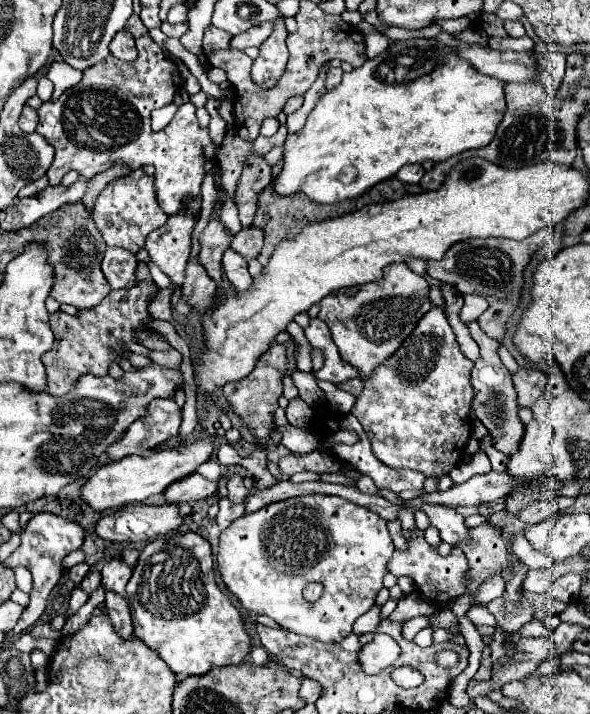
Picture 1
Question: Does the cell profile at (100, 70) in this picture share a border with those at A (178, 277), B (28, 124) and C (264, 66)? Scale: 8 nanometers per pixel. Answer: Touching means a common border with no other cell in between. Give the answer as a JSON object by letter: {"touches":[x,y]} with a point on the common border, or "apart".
{"A":{"touches":[188,212]},"B":{"touches":[38,120]},"C":"apart"}

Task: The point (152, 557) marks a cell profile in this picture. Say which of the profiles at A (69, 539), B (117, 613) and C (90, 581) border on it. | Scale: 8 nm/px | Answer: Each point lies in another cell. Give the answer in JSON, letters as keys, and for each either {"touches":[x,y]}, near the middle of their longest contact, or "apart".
{"A":"apart","B":{"touches":[130,615]},"C":"apart"}

